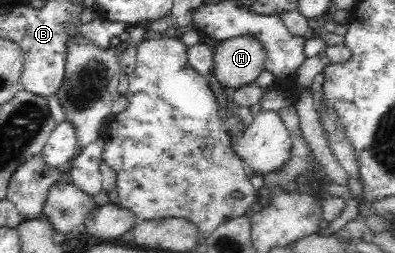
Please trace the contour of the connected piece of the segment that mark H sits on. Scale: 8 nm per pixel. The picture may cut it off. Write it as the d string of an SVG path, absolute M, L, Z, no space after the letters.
M248 33L219 41L213 54L213 72L222 85L235 90L260 76L266 54L260 38Z

